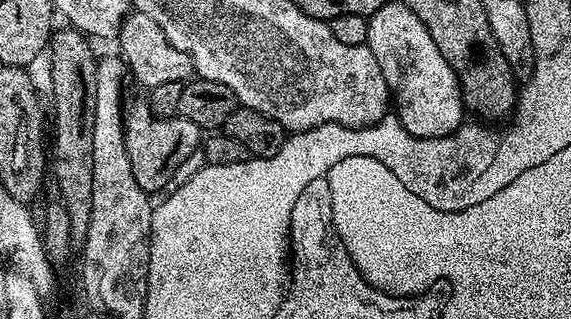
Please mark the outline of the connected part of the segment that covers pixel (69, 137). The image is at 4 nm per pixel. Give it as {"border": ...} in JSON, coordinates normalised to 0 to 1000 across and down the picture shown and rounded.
{"border":[[[128,88],[100,91],[88,122],[91,169],[91,332],[98,342],[98,423],[88,433],[88,533],[105,567],[103,630],[123,677],[123,740],[128,774],[145,774],[158,715],[158,665],[165,614],[165,288],[168,285],[168,197],[172,169],[161,160],[163,135]]]}

